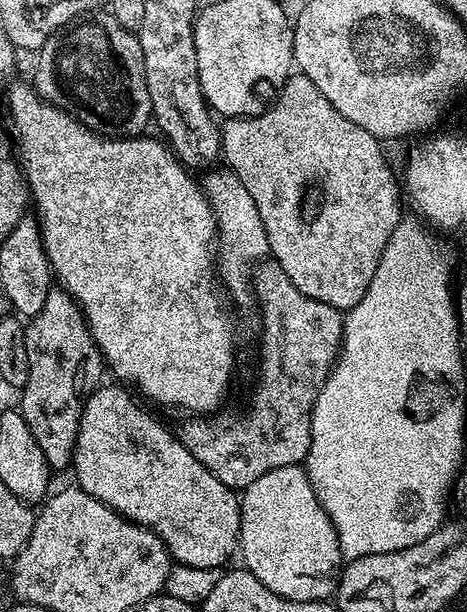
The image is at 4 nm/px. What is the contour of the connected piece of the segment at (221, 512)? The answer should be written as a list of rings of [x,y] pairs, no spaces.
[[[96,386],[86,396],[75,442],[74,482],[119,515],[157,533],[176,564],[193,569],[219,569],[227,565],[222,563],[229,562],[239,546],[240,496],[232,488],[221,485],[178,437],[172,432],[170,435],[146,411],[148,408],[142,402],[135,403],[136,396],[126,386],[114,386]]]

